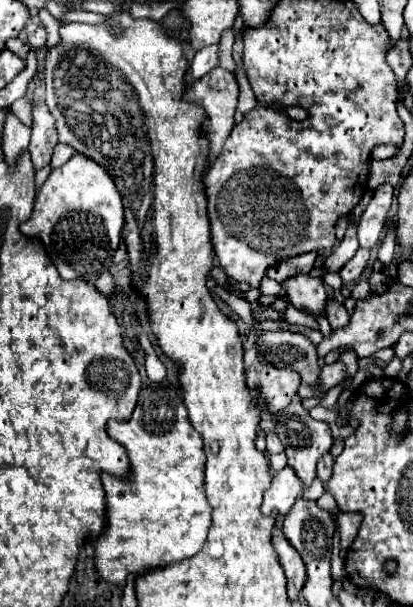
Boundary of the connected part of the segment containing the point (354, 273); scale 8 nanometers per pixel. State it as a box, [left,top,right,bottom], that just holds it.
[339,249,369,285]

